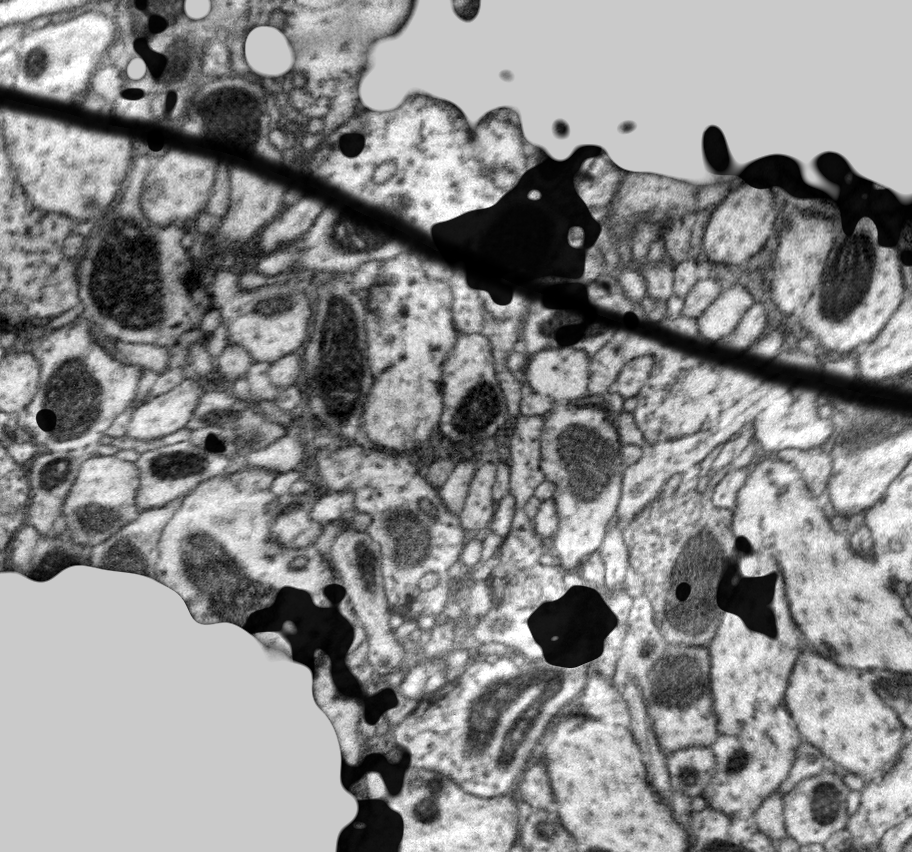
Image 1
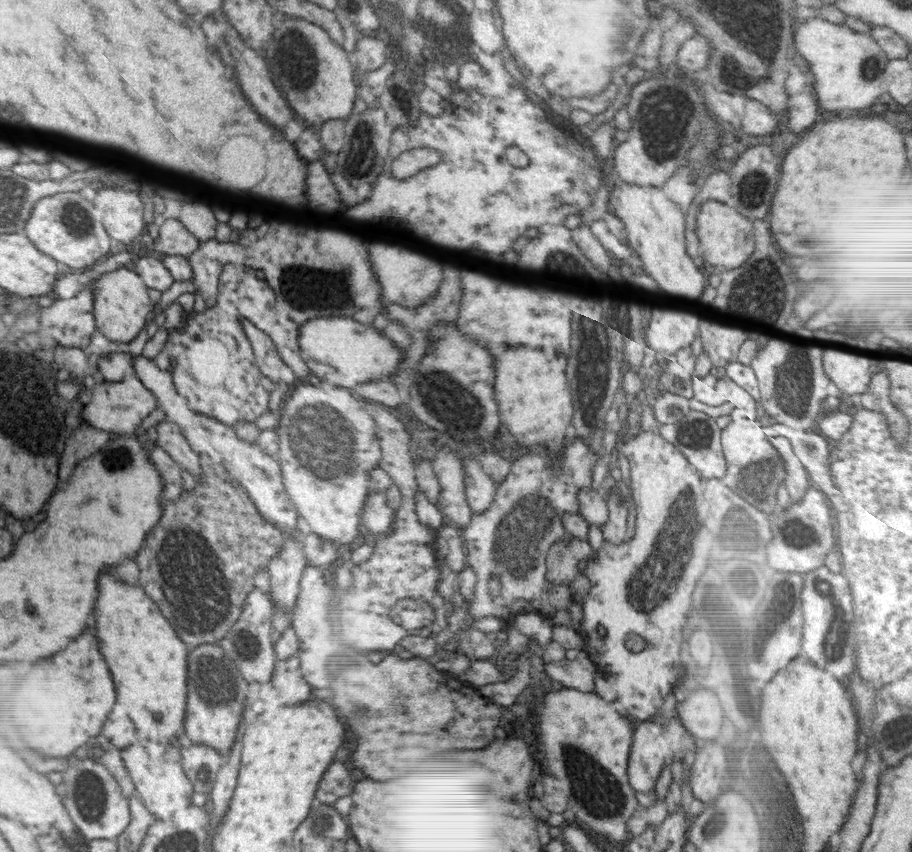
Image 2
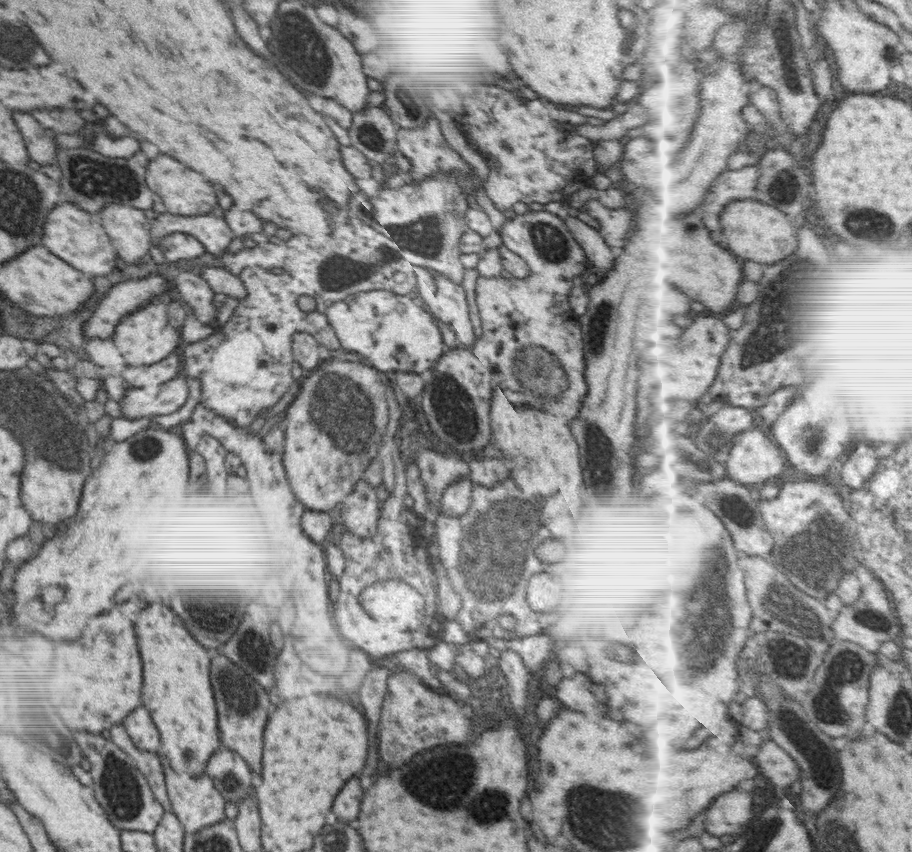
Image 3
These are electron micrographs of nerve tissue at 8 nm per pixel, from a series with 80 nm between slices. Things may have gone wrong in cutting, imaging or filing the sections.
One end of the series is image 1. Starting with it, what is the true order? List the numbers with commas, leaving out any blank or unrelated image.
1, 2, 3

